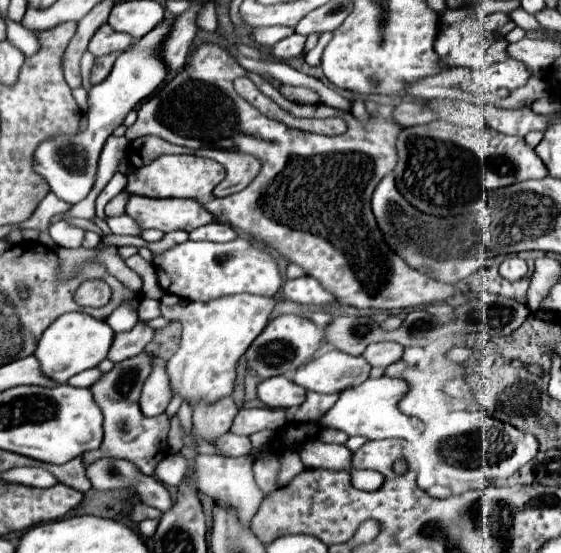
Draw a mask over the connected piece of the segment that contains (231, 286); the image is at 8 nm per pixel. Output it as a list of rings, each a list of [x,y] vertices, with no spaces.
[[[237,238],[233,242],[193,242],[187,240],[173,250],[165,250],[153,256],[153,266],[159,286],[167,294],[175,294],[189,302],[209,302],[233,294],[255,294],[255,296],[275,296],[281,286],[281,274],[269,254],[255,248],[251,240]]]

